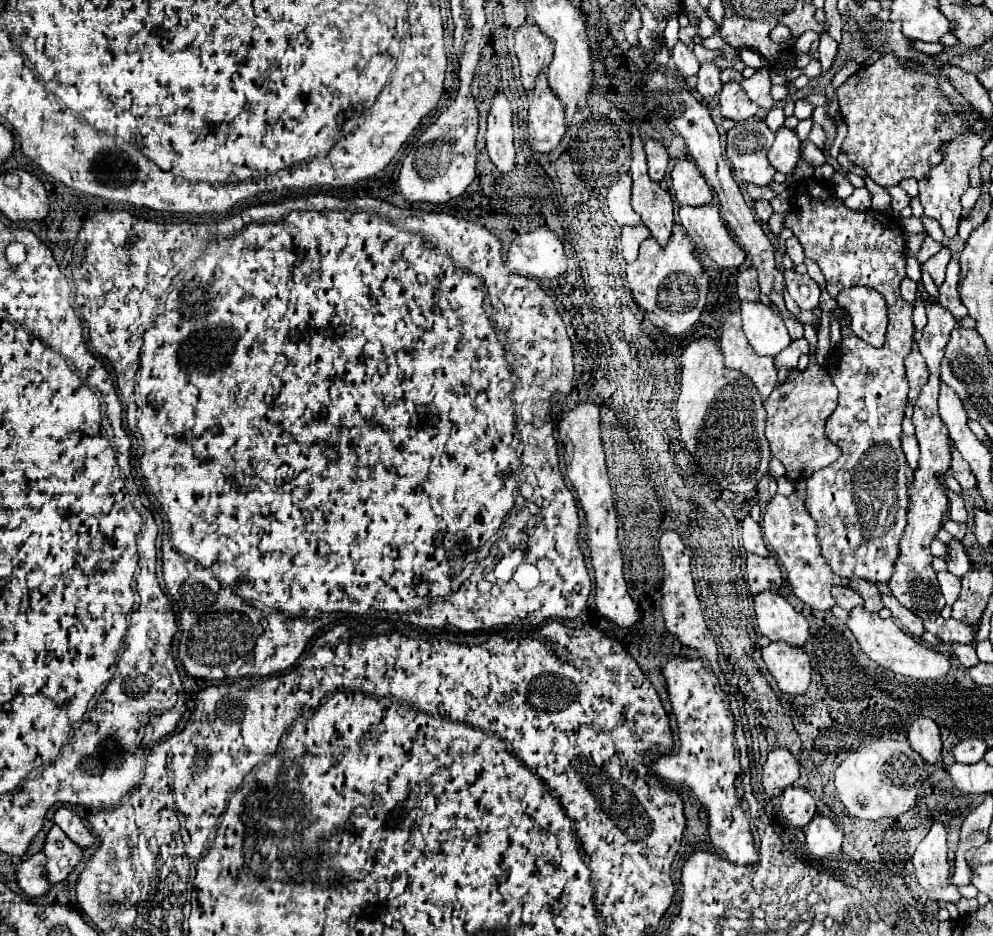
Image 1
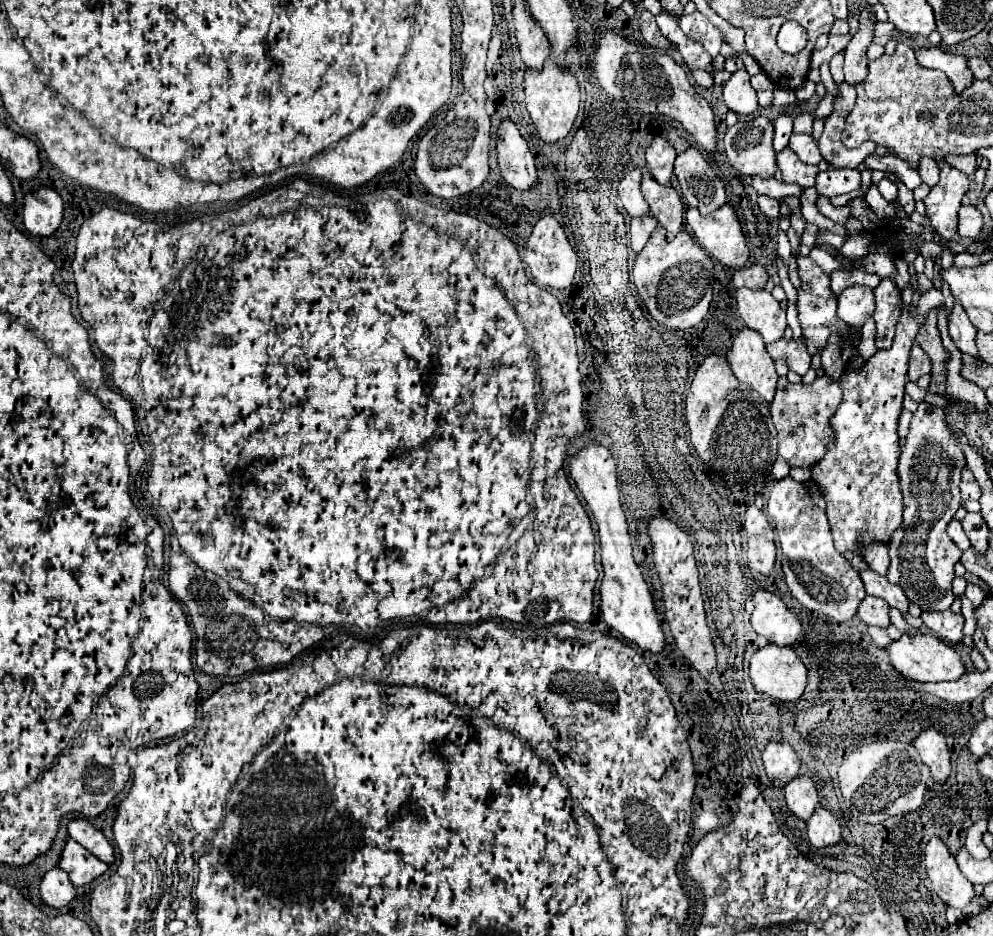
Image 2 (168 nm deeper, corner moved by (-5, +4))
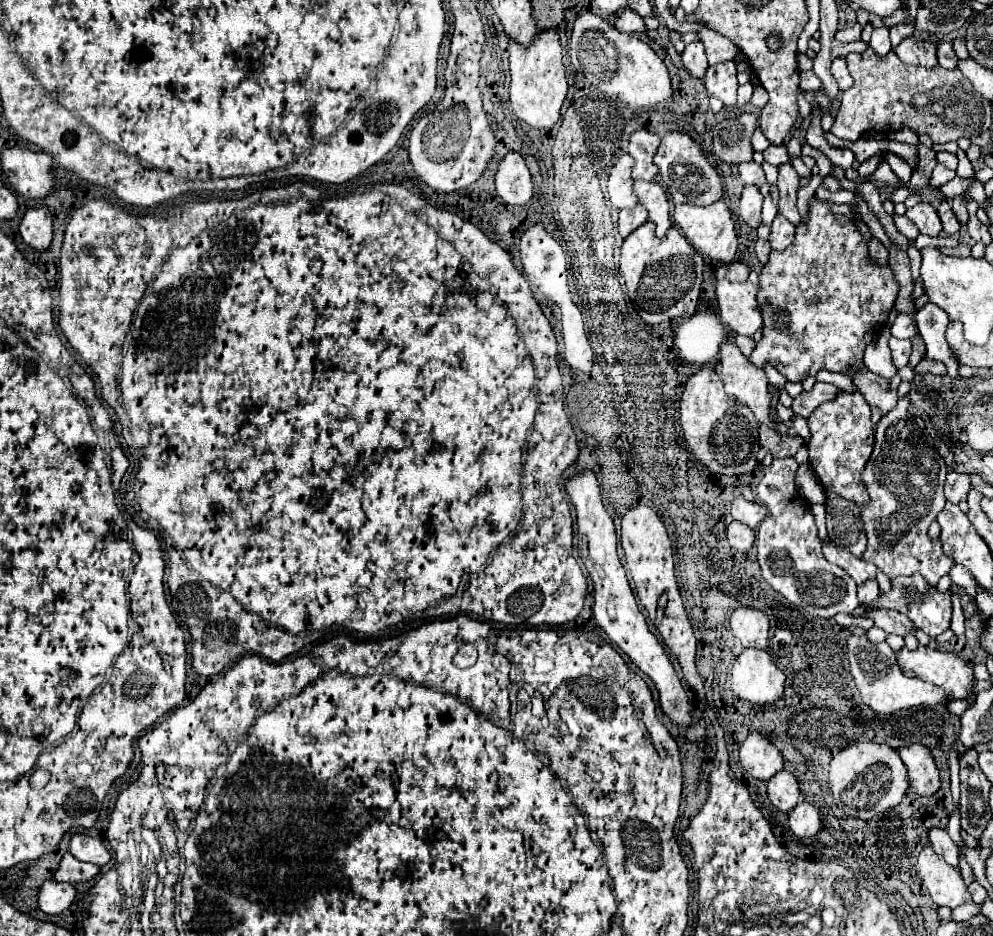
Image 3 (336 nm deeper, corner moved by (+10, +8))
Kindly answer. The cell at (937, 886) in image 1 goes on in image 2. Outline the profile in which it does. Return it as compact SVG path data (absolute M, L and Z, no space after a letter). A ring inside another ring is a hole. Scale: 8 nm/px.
M932 838L926 846L926 872L936 894L944 894L944 902L964 908L974 898L974 888L958 870L954 856L940 838Z

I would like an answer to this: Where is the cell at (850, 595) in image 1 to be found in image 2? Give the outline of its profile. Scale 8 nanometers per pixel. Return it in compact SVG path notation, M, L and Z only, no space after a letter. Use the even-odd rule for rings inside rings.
M866 596L864 602L860 604L860 610L858 610L858 618L868 624L868 626L880 626L880 628L888 628L892 622L890 622L890 606L880 600L880 598L874 598L874 596Z

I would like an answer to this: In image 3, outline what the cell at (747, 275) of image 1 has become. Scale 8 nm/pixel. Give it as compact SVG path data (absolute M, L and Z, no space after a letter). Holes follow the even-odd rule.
M731 262L725 266L725 278L729 282L745 282L749 278L749 268L743 262Z

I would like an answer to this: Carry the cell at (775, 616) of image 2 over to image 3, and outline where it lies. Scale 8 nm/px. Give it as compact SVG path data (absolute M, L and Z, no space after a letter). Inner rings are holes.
M741 606L731 614L731 630L735 638L747 648L767 650L769 646L769 616L763 610Z

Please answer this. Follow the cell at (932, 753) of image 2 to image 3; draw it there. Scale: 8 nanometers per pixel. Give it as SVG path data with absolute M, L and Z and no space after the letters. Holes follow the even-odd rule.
M909 744L899 748L899 756L909 770L909 784L921 796L935 794L939 790L939 768L933 760L933 754L923 744Z

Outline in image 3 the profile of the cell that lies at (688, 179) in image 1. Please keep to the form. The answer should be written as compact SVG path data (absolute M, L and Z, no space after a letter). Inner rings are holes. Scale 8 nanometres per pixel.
M669 132L669 134L665 134L653 162L659 168L661 184L667 188L667 192L671 194L671 200L675 204L709 206L709 204L717 202L721 198L721 194L723 194L719 174L709 164L709 160L703 156L701 146L693 138L689 138L685 132Z

